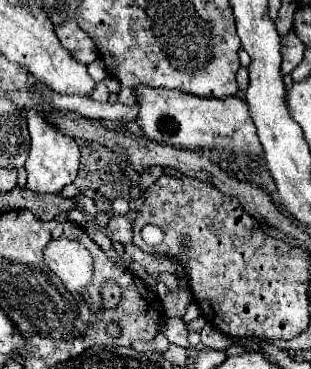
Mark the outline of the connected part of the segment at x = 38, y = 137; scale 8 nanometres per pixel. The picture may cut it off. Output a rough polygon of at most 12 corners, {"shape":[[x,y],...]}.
{"shape":[[31,105],[27,189],[61,193],[79,171],[77,141]]}

